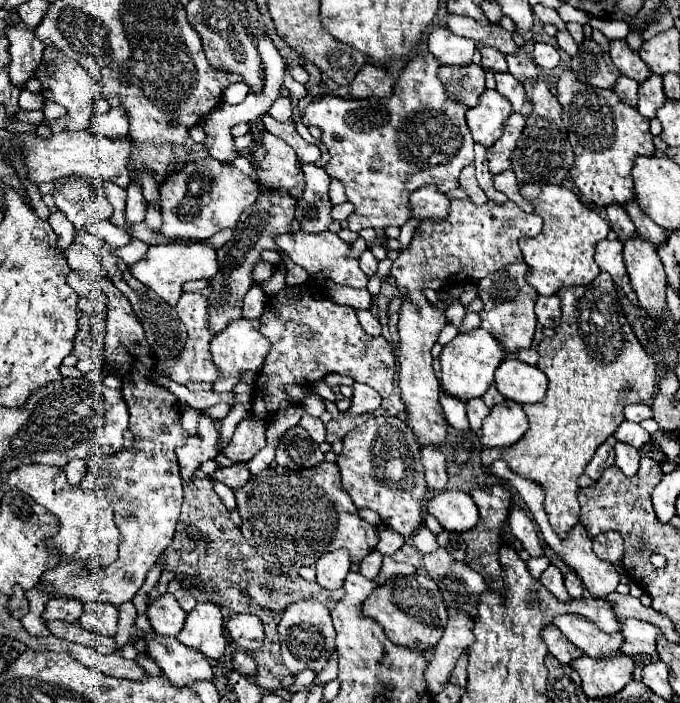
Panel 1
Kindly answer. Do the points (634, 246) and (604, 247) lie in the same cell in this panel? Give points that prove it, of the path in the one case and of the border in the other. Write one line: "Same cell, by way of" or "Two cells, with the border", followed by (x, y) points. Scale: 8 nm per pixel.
Two cells, with the border (623, 242), (624, 247), (622, 256), (631, 280), (631, 285), (635, 290), (638, 299), (638, 304)

